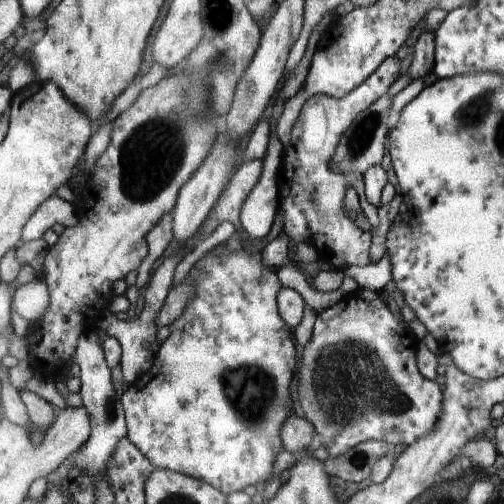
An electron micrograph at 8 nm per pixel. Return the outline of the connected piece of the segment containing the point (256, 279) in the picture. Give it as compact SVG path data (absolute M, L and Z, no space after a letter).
M220 244L207 253L194 264L187 274L188 280L194 282L194 290L196 290L194 298L190 300L190 304L186 304L184 312L170 325L171 334L161 343L150 370L137 378L133 385L128 386L128 389L119 398L124 409L128 440L133 441L156 468L173 470L194 477L206 484L213 485L214 488L226 493L226 496L243 491L249 486L263 486L270 480L272 464L276 461L274 458L284 449L280 440L280 428L293 411L290 408L292 400L288 394L288 386L294 376L294 366L296 366L294 340L292 340L290 330L286 328L281 312L278 312L280 307L277 304L277 295L280 294L283 286L274 272L276 272L274 268L268 268L262 264L262 256L259 252L251 254L245 250L244 246L238 252L230 252L226 246Z

